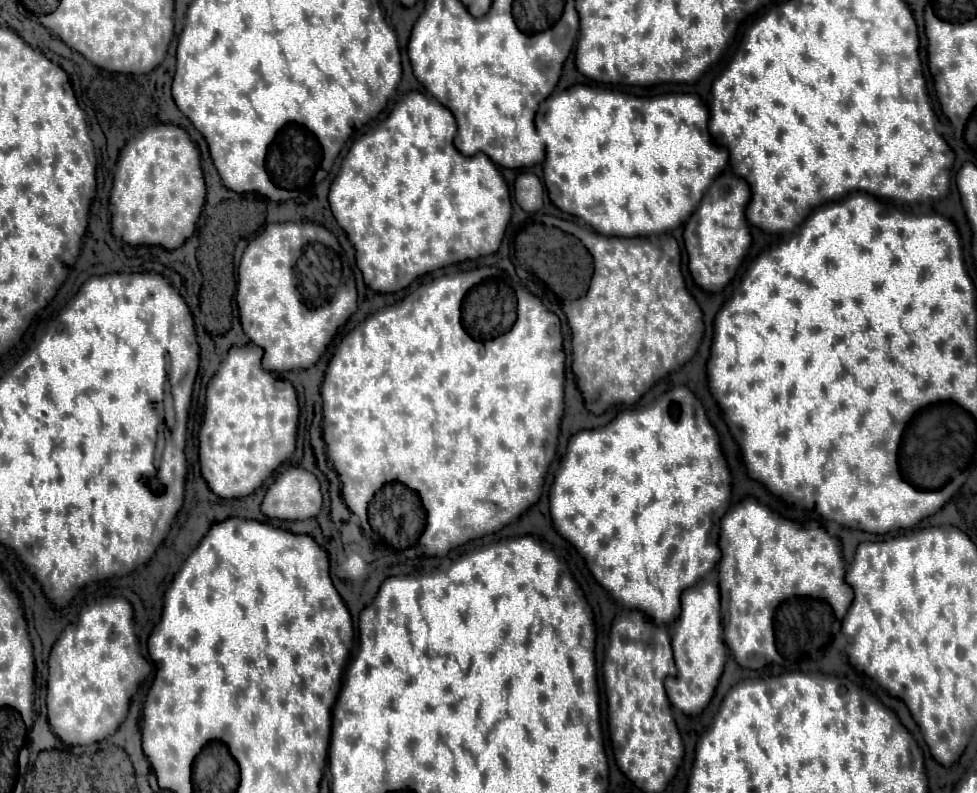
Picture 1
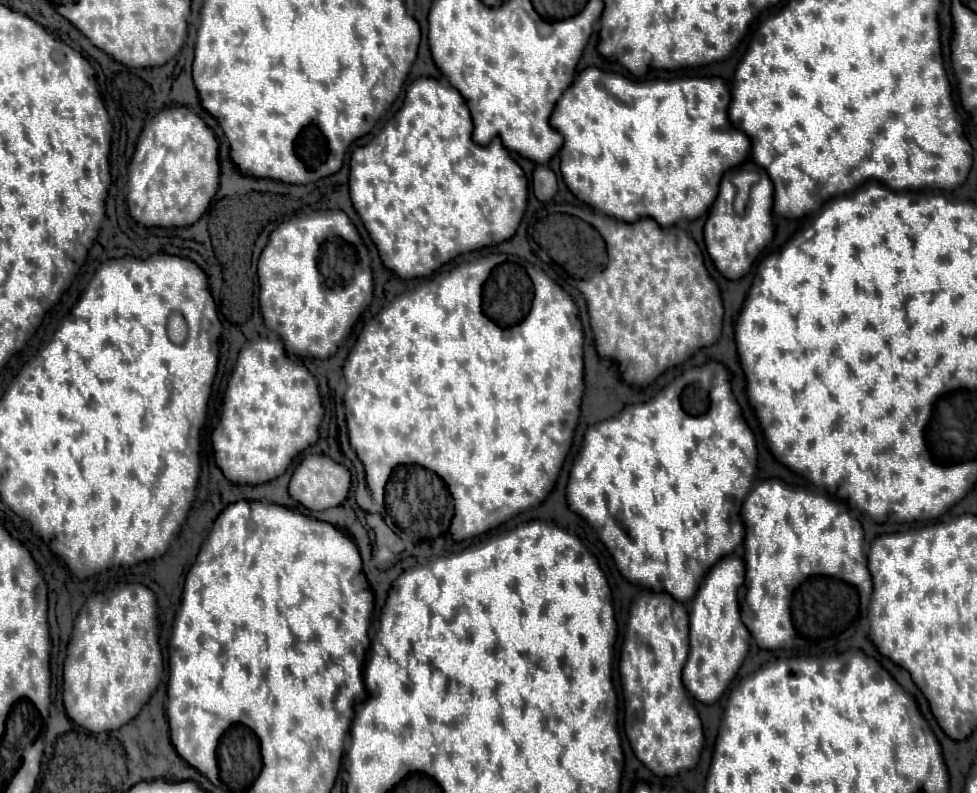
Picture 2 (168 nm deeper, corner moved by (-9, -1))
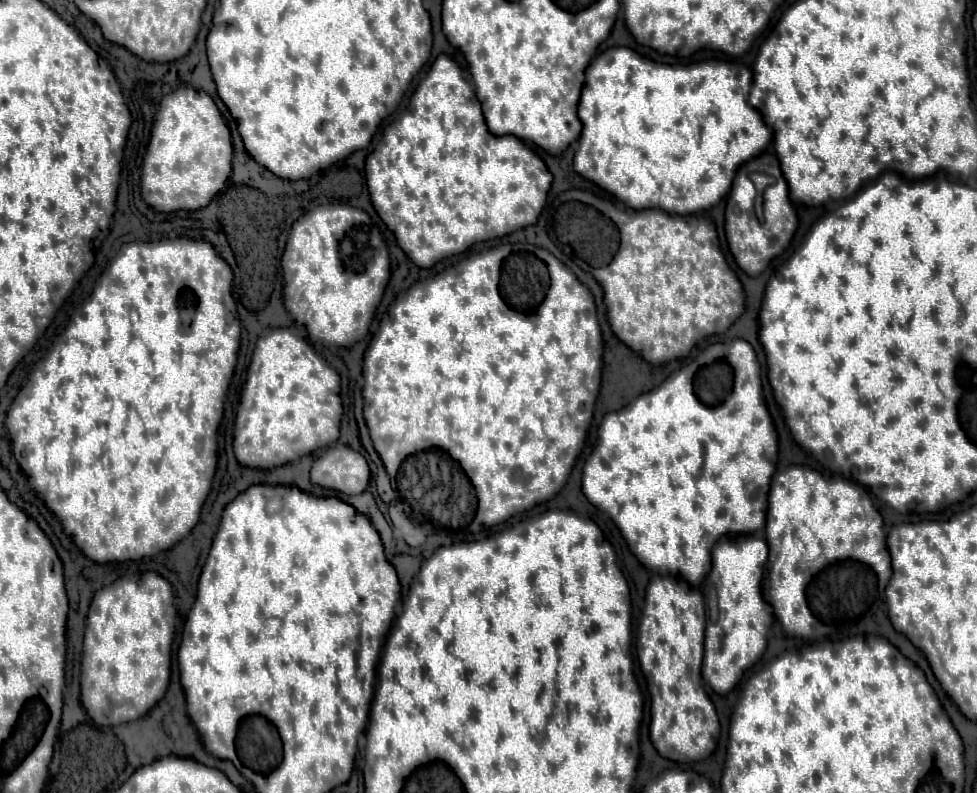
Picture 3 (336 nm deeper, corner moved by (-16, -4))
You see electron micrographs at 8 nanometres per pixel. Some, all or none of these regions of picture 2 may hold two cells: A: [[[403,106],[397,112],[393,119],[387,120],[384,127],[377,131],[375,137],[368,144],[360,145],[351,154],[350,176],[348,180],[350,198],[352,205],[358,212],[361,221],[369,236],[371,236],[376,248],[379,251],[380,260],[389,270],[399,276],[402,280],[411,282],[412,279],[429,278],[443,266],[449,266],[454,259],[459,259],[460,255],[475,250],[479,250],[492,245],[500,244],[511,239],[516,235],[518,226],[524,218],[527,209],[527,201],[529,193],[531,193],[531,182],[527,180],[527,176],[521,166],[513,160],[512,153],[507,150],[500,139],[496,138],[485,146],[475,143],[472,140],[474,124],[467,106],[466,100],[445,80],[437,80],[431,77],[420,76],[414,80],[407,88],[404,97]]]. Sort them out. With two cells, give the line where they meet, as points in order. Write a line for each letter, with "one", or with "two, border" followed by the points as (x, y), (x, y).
A: one

